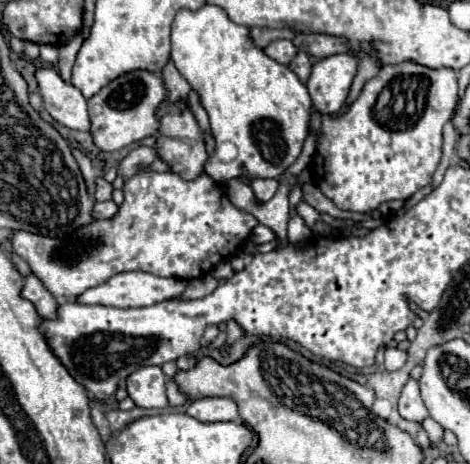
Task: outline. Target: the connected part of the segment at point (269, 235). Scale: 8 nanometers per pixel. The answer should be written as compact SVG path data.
M258 225L258 227L254 229L254 233L250 235L250 239L252 239L254 243L268 243L268 241L274 241L276 235L272 233L272 229L268 229L268 227L264 227L264 225Z

